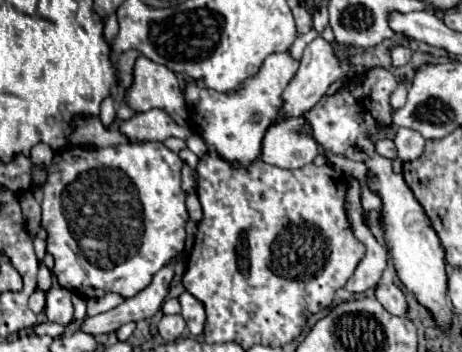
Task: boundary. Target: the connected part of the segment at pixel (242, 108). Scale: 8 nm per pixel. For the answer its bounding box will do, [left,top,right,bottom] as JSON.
[184,53,298,165]

